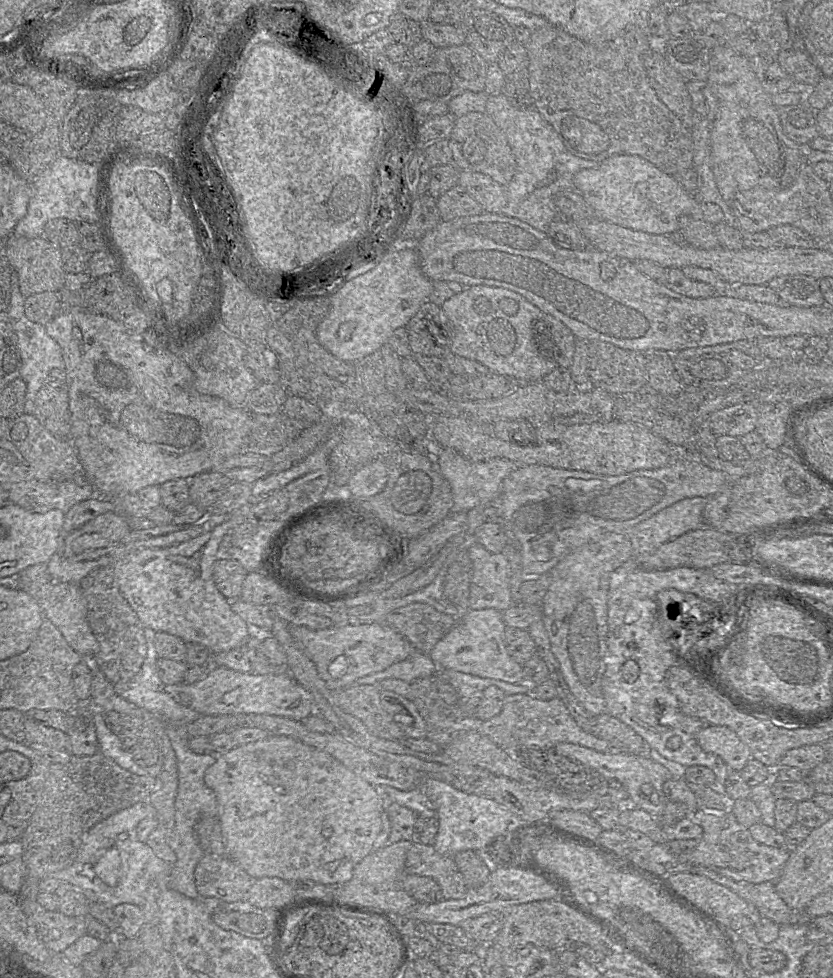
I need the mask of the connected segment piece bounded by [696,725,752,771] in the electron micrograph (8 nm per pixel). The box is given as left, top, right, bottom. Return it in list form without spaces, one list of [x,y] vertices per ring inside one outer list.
[[[706,725],[696,739],[703,750],[721,757],[731,770],[742,770],[752,757],[749,747],[727,726]]]

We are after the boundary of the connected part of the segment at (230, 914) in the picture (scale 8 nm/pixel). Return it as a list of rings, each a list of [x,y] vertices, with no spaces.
[[[244,900],[227,903],[222,911],[212,915],[221,929],[260,941],[270,935],[276,937],[281,918],[279,909],[259,909]]]

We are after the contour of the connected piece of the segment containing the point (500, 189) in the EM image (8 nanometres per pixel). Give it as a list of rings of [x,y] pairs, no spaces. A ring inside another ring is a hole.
[[[460,171],[458,185],[462,186],[488,213],[502,214],[507,205],[506,186],[490,176],[473,171]]]

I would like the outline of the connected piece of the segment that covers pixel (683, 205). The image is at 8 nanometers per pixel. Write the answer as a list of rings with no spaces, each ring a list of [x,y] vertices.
[[[613,155],[597,168],[583,169],[574,176],[574,187],[594,209],[597,219],[654,235],[680,230],[680,218],[699,218],[712,225],[724,222],[720,207],[700,203],[673,177],[638,155]]]

